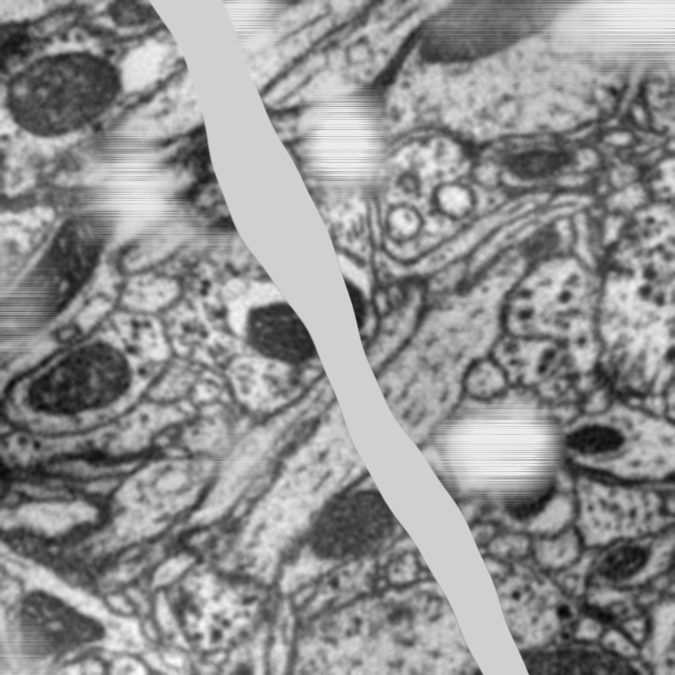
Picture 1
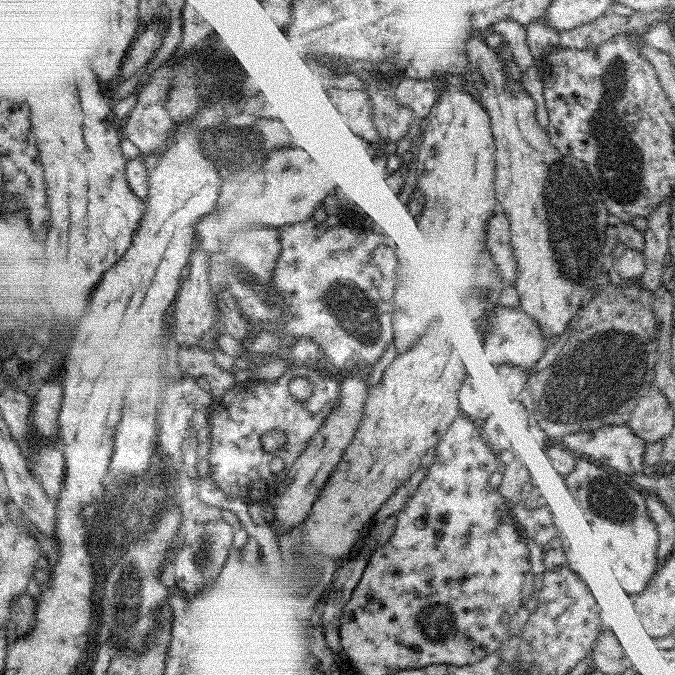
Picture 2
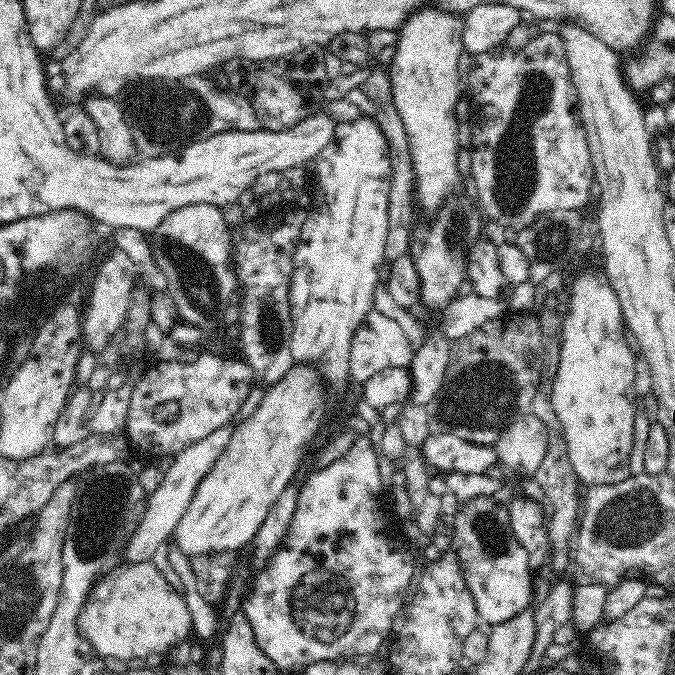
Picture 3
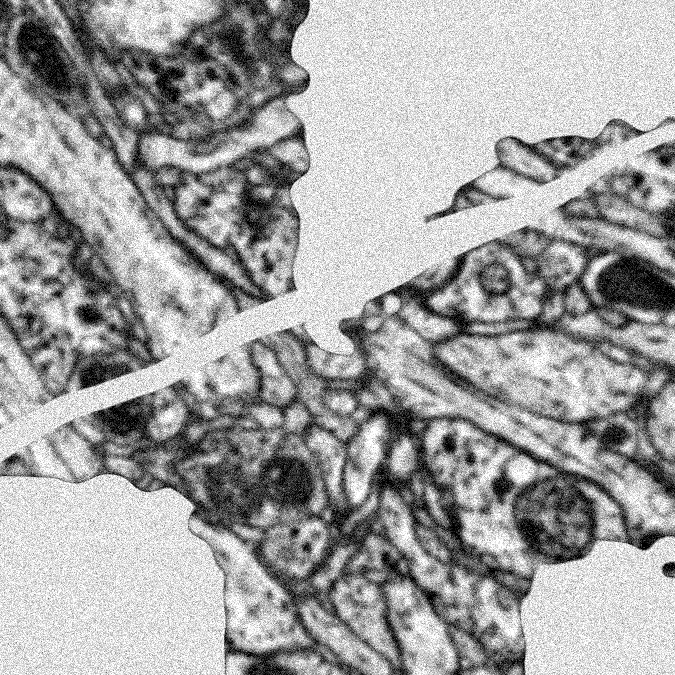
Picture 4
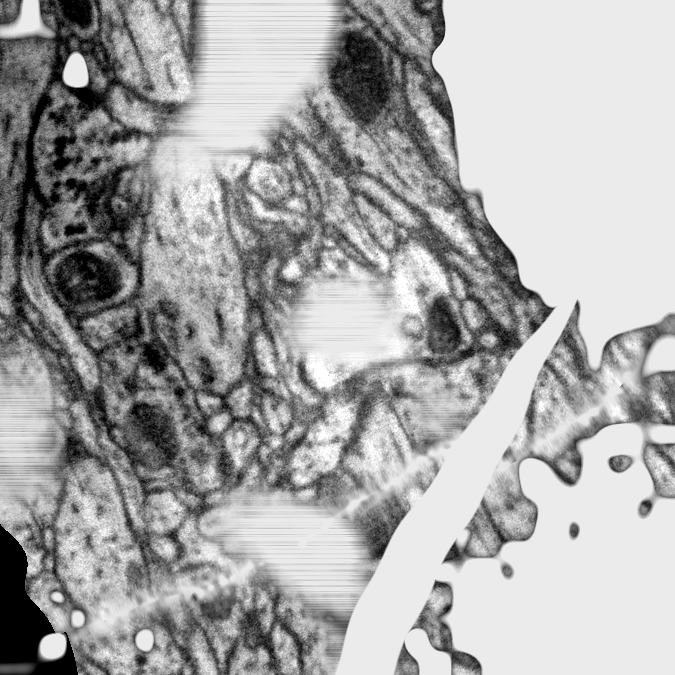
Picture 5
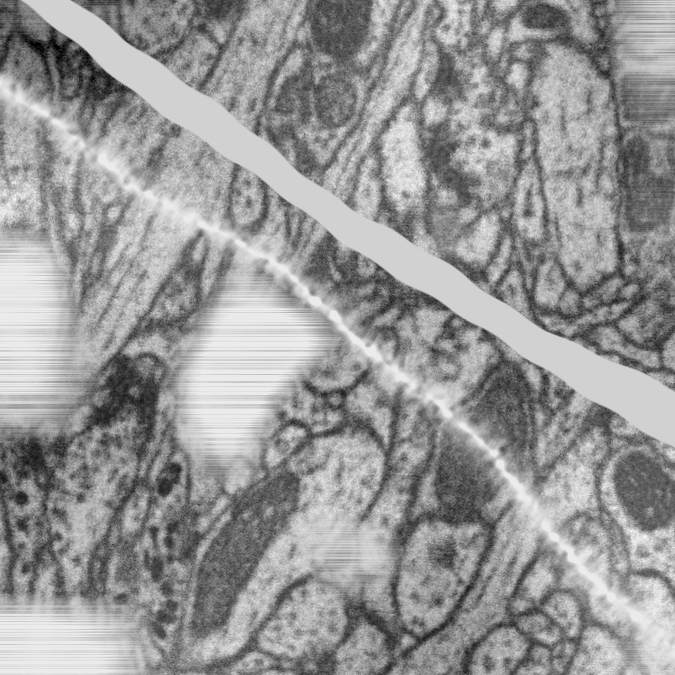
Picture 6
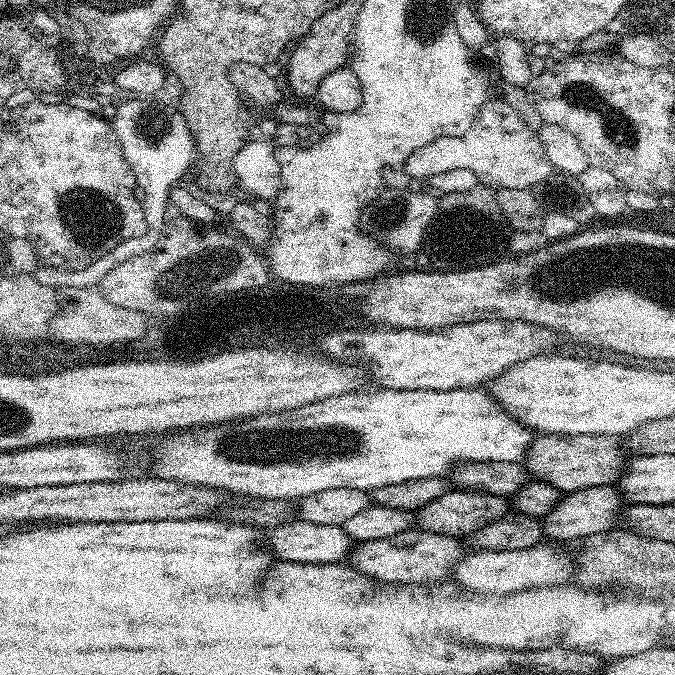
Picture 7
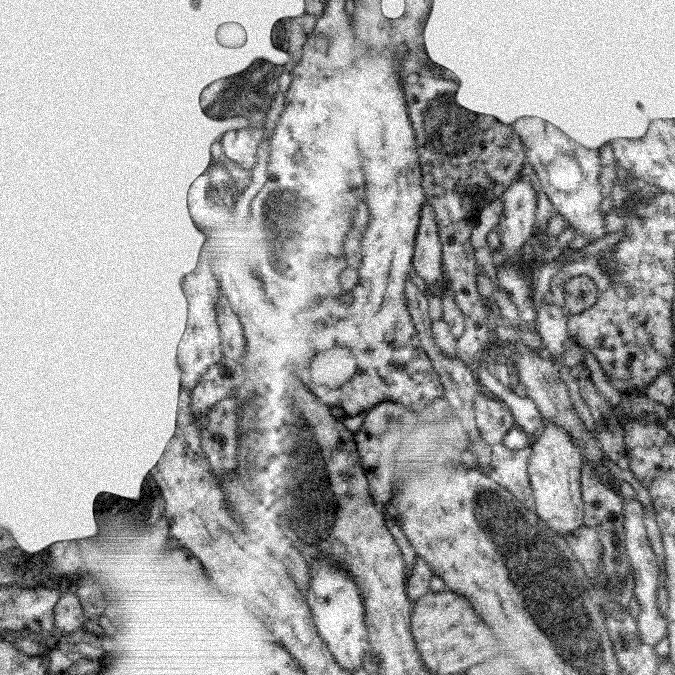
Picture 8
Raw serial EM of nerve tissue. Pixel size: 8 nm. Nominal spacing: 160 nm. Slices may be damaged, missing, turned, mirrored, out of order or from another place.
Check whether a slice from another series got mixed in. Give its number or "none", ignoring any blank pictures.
7

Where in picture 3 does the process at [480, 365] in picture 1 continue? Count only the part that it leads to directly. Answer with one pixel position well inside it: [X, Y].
[390, 386]

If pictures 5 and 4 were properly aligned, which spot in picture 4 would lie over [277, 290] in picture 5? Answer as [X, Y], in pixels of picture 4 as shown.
[261, 277]

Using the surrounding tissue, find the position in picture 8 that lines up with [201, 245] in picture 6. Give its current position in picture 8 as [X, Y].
[558, 256]

